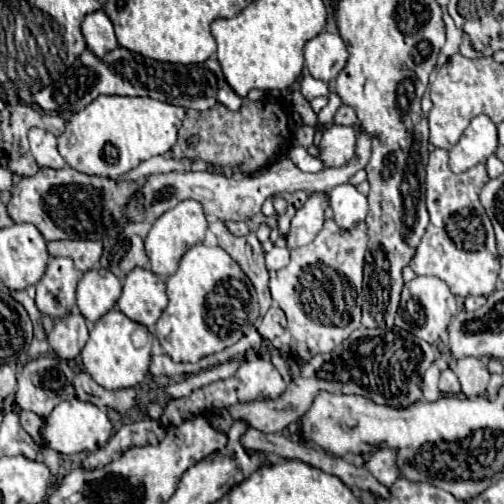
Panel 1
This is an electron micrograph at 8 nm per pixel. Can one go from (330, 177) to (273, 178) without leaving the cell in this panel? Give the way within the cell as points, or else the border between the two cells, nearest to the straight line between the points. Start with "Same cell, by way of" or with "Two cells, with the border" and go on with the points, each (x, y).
Same cell, by way of (302, 179)

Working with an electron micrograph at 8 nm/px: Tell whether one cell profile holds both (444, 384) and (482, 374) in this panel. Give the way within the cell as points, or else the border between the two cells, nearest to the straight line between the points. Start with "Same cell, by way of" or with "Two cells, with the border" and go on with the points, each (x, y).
Two cells, with the border (451, 366), (453, 372), (457, 375), (457, 378), (461, 383), (461, 396)

